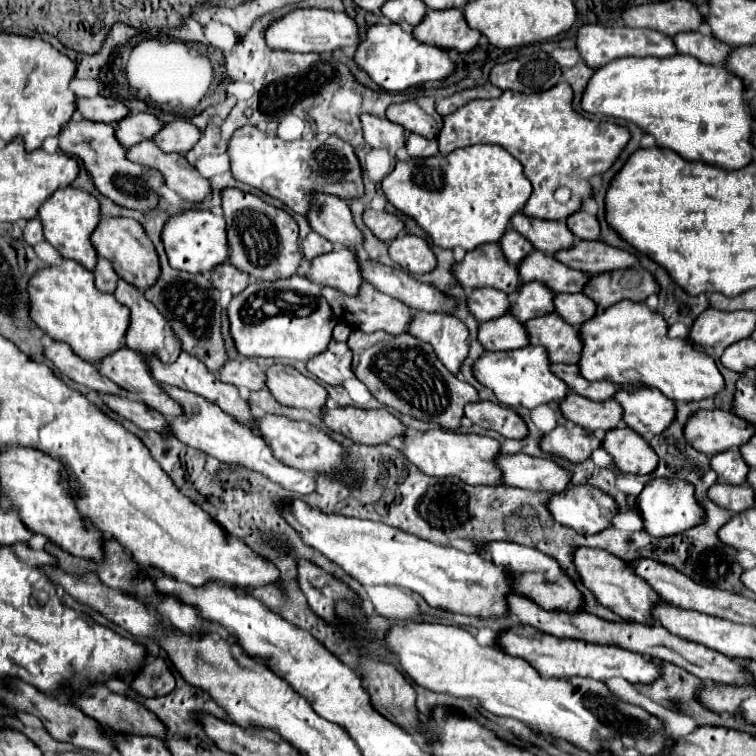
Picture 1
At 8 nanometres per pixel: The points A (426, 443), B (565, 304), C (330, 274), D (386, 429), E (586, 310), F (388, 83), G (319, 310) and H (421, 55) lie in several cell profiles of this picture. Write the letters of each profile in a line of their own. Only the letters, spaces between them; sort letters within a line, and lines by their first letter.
A
B E
C
D
F H
G

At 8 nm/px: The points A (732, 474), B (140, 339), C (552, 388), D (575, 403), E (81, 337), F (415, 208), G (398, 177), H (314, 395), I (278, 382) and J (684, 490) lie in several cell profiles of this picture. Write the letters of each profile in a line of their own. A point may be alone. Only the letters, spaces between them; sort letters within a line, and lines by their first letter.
A
B
C
D
E
F G
H I
J

